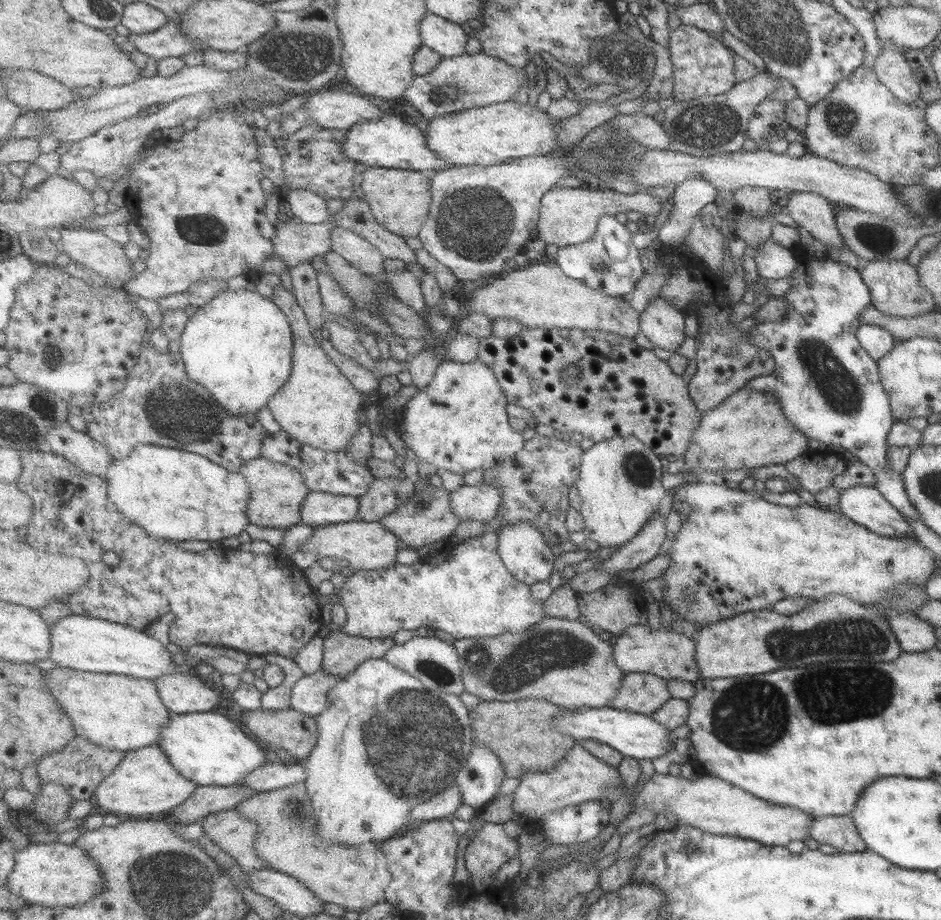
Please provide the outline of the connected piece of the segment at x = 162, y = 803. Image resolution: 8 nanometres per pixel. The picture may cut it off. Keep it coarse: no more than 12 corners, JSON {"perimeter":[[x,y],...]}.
{"perimeter":[[159,744],[128,751],[94,790],[105,812],[160,818],[199,786]]}

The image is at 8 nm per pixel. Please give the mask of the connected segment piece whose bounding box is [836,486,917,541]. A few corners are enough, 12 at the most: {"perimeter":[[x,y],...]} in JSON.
{"perimeter":[[875,487],[839,491],[836,511],[878,536],[917,541]]}

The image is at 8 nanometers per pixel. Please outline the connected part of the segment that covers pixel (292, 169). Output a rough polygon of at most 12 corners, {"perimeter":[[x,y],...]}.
{"perimeter":[[309,123],[277,137],[286,191],[350,199],[348,131]]}

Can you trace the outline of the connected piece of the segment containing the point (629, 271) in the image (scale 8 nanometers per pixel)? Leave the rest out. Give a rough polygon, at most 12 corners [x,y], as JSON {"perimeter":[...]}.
{"perimeter":[[622,218],[554,261],[585,286],[623,299],[643,274]]}

